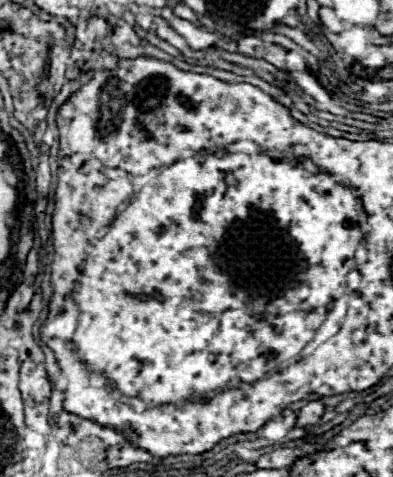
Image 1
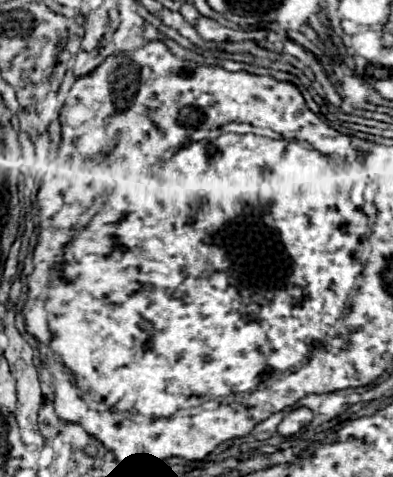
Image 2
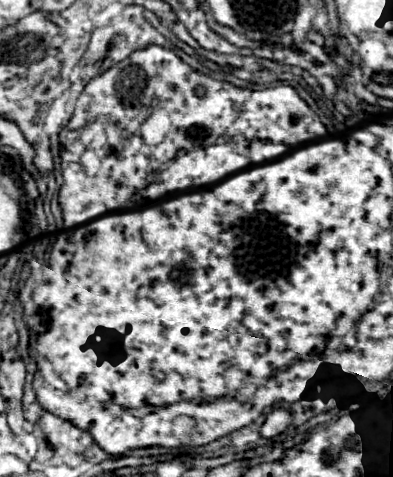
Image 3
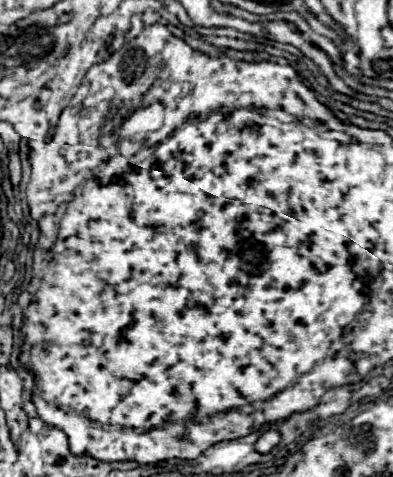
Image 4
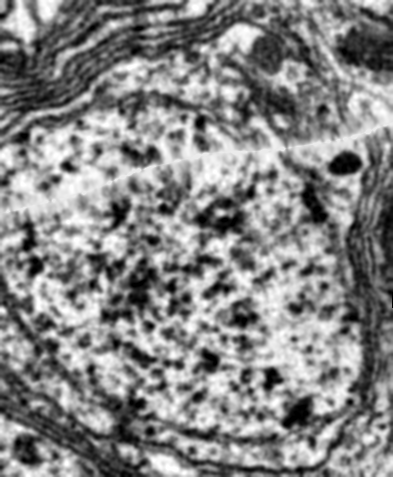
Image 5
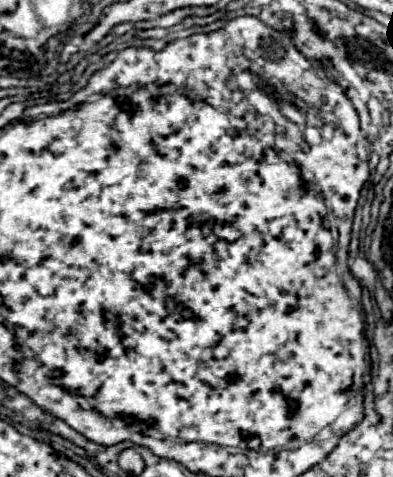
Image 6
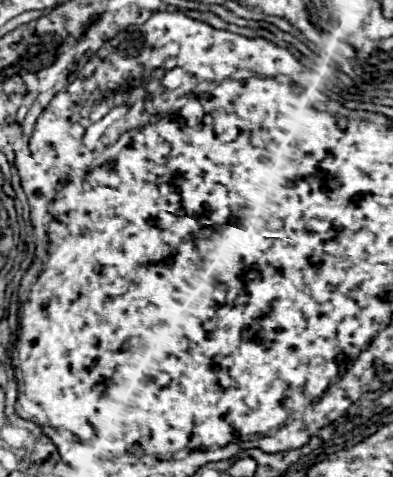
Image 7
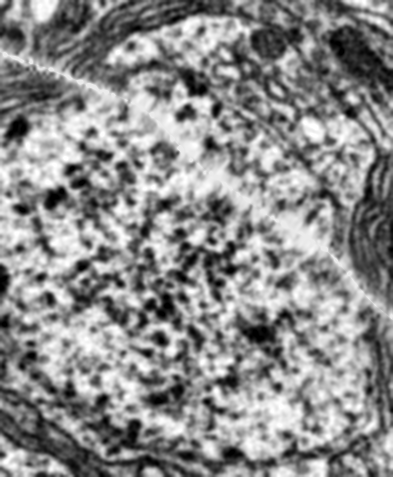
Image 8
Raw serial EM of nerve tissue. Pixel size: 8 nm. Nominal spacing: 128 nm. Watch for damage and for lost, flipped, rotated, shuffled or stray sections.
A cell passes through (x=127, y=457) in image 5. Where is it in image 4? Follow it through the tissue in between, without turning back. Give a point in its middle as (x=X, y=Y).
(x=265, y=442)

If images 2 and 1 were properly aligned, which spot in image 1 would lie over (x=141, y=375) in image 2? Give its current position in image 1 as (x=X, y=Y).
(x=148, y=375)

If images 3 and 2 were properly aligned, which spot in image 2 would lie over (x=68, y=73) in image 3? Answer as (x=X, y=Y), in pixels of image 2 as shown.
(x=63, y=54)

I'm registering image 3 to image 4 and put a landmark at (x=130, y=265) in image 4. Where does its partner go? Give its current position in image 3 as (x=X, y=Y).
(x=147, y=264)

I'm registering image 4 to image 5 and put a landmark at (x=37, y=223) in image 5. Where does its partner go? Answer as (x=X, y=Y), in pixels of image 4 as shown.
(x=373, y=230)

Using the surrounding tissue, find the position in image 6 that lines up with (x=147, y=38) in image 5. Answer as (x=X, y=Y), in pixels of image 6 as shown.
(x=153, y=36)

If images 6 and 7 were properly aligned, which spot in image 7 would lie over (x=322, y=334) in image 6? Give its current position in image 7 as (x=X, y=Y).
(x=64, y=327)

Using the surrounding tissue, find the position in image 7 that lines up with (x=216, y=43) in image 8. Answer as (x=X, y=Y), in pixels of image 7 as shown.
(x=182, y=44)

